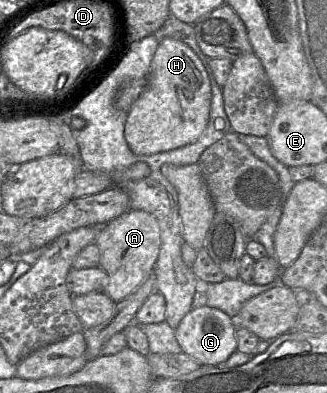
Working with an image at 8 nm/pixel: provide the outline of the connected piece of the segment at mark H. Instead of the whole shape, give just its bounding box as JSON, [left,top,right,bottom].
[124,38,212,155]

